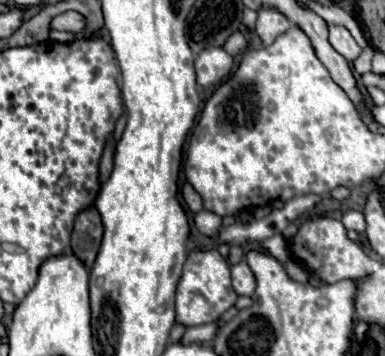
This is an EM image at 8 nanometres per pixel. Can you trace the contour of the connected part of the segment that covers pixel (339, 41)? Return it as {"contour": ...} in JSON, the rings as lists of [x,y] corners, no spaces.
{"contour":[[[330,24],[330,44],[332,48],[342,54],[348,62],[354,62],[360,54],[360,46],[356,44],[356,40],[352,38],[352,34],[344,28],[344,26],[336,26],[336,24]]]}

